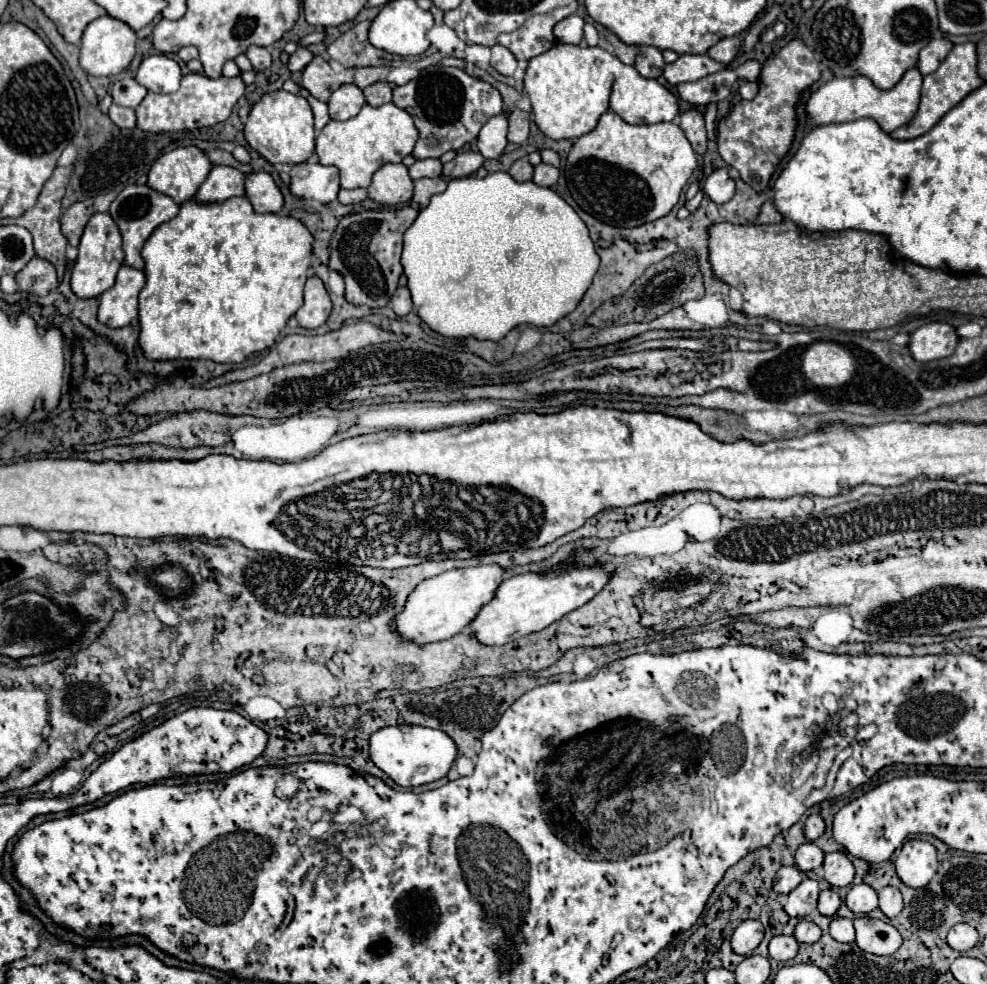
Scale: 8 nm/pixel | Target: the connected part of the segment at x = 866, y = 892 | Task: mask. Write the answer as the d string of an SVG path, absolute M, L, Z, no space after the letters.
M854 885L846 895L846 905L854 915L868 915L878 907L878 895L870 885Z

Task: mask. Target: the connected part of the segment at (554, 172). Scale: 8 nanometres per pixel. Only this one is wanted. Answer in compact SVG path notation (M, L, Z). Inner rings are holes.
M540 163L536 169L534 169L534 179L532 179L536 185L542 185L542 187L552 187L556 181L558 181L558 169L554 165L546 165L546 163Z

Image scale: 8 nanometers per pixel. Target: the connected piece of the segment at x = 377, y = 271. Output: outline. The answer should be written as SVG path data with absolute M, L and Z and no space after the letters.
M408 205L402 209L378 209L378 211L362 211L362 213L350 213L340 219L332 243L330 243L330 269L338 271L346 279L346 299L354 305L366 305L366 307L386 307L390 303L390 297L394 289L398 287L398 279L402 275L402 235L404 231L414 223L418 217L418 209Z

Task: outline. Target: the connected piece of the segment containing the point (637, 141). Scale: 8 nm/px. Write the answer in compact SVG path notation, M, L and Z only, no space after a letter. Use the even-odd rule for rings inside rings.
M606 111L600 117L596 129L574 141L566 159L564 173L572 199L580 205L582 211L614 227L640 227L644 223L666 217L676 207L682 187L688 183L696 165L696 153L676 123L670 121L654 125L630 125L614 111Z

